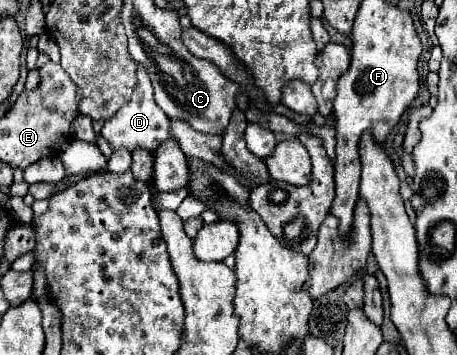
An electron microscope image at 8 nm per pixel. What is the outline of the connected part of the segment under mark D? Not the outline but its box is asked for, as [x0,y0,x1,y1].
[102,64,170,152]

